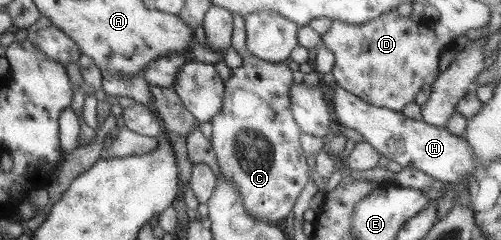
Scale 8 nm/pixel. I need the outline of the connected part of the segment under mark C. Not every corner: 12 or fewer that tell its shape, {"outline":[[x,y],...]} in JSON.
{"outline":[[243,58],[210,140],[247,213],[276,223],[310,183],[289,60]]}

